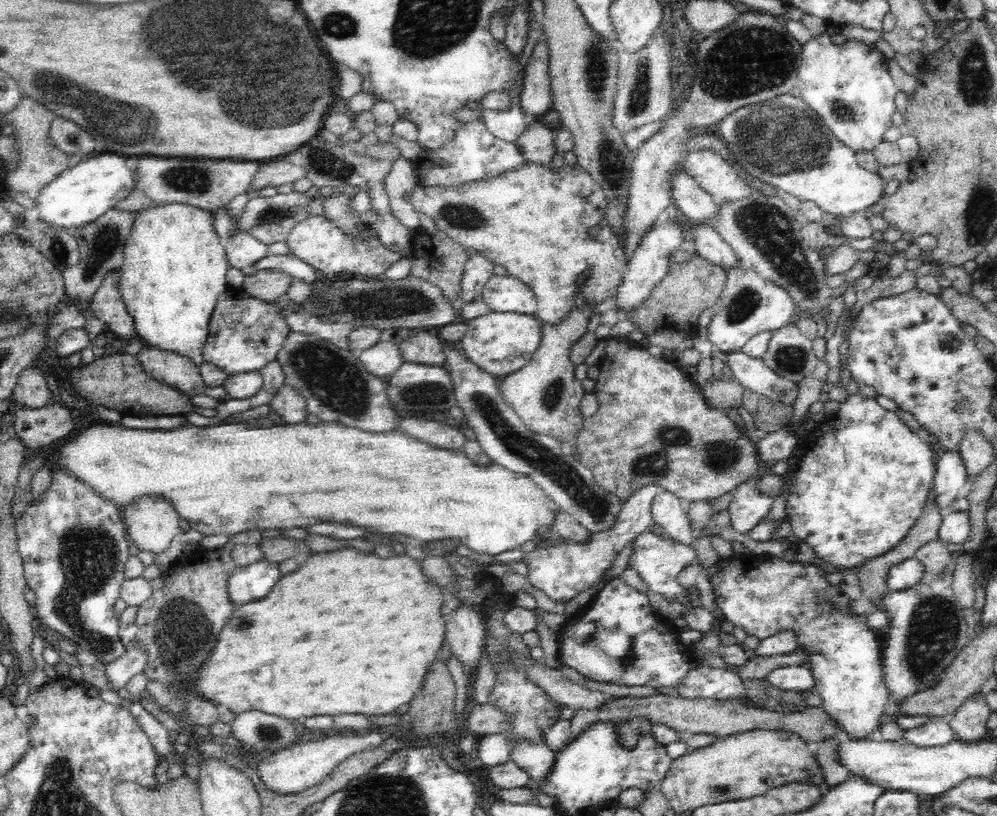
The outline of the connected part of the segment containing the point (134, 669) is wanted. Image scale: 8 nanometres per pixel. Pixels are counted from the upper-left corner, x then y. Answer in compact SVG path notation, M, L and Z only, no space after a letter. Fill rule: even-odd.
M132 641L126 645L124 654L120 658L116 658L109 665L106 664L104 674L106 674L108 682L112 684L112 690L118 692L132 676L143 672L146 663L145 648L139 642Z

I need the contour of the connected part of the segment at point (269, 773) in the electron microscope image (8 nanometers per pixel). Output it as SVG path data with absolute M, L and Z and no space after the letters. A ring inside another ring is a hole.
M360 731L358 734L338 734L338 736L322 736L312 742L302 742L294 746L288 746L284 750L272 753L264 758L258 766L256 772L260 782L278 794L294 794L306 790L310 786L320 784L320 781L328 776L348 755L361 753L363 750L376 748L384 742L384 736L378 732Z

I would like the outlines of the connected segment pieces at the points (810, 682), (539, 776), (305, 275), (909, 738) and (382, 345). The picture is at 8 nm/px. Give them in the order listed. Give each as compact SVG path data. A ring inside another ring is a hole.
M803 665L782 666L769 672L765 679L780 690L805 691L815 685L812 671Z
M518 741L510 747L511 760L528 773L531 784L537 785L549 775L556 754L544 742Z
M292 255L266 256L254 263L250 268L257 270L276 270L289 274L292 278L303 280L306 284L313 285L318 280L319 271L306 264L303 260Z
M948 716L932 717L922 726L904 730L903 740L914 746L942 746L956 739L949 722Z
M378 341L372 348L357 355L370 374L385 379L403 363L400 347L392 341Z

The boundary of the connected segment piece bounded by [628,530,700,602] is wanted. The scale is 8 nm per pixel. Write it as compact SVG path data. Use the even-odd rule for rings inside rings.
M649 530L641 532L634 537L634 550L630 556L628 568L636 570L640 578L646 582L651 592L662 594L664 598L674 601L674 598L683 594L682 586L676 582L678 573L687 566L699 563L697 550L691 544L682 544L681 542L661 539L658 535Z

